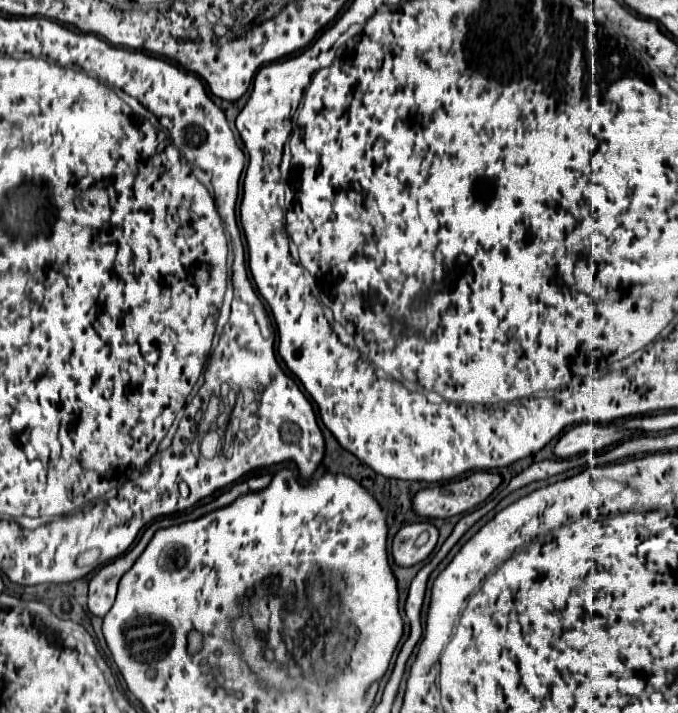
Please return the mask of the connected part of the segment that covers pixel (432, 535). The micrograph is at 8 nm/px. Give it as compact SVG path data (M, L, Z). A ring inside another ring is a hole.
M411 523L411 525L405 525L399 529L399 533L395 535L393 539L393 547L391 547L391 553L393 553L393 559L397 565L401 567L411 567L411 565L417 565L421 561L425 561L429 557L429 553L435 549L437 545L437 539L439 539L439 531L433 523ZM421 533L429 535L427 543L417 547L417 539Z

